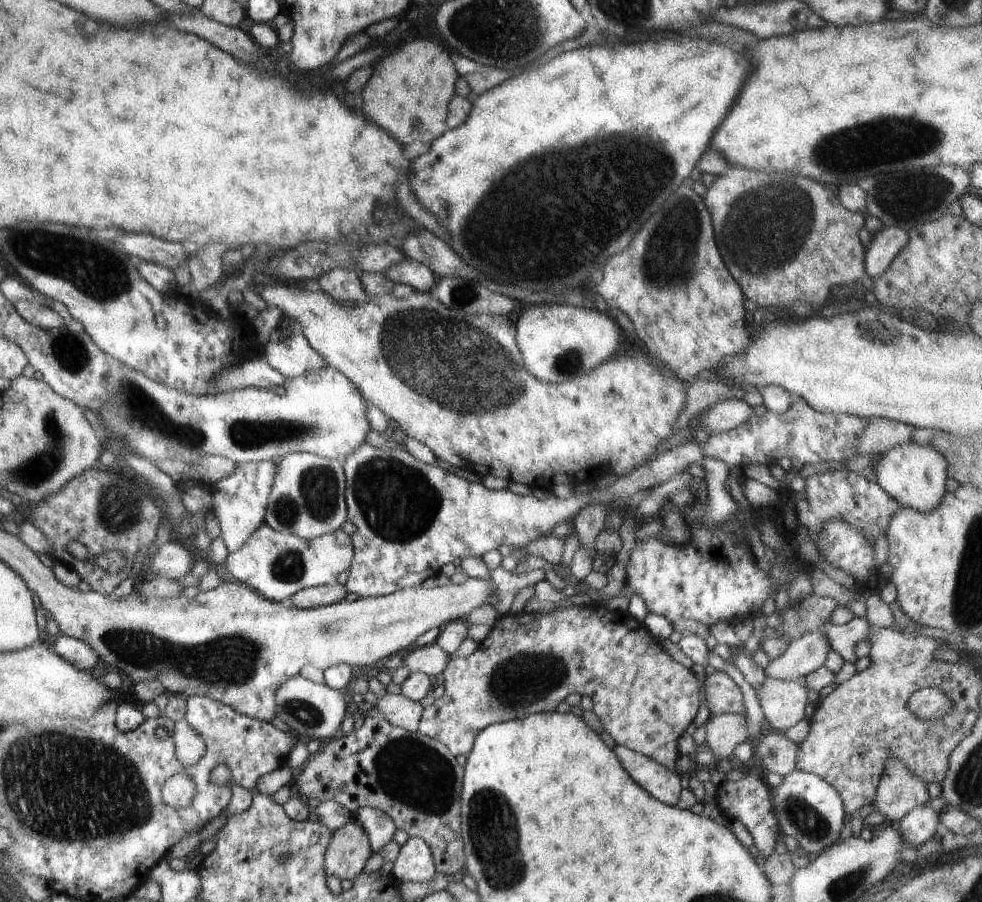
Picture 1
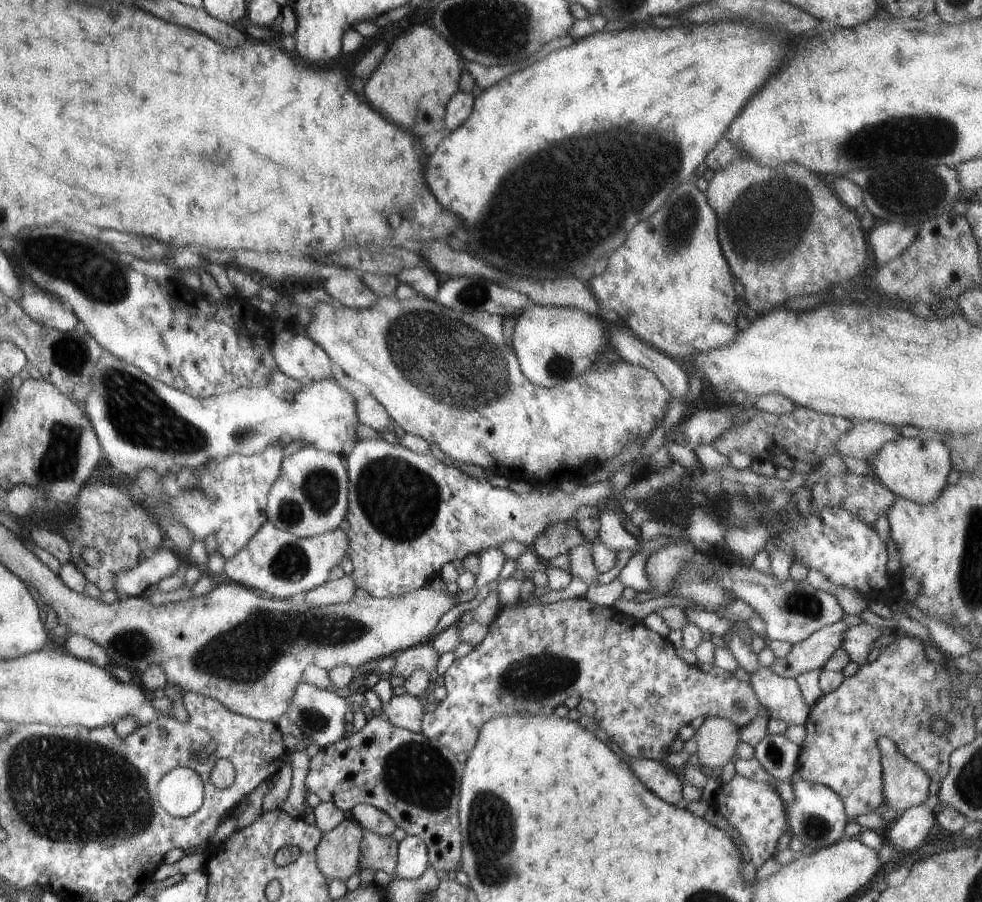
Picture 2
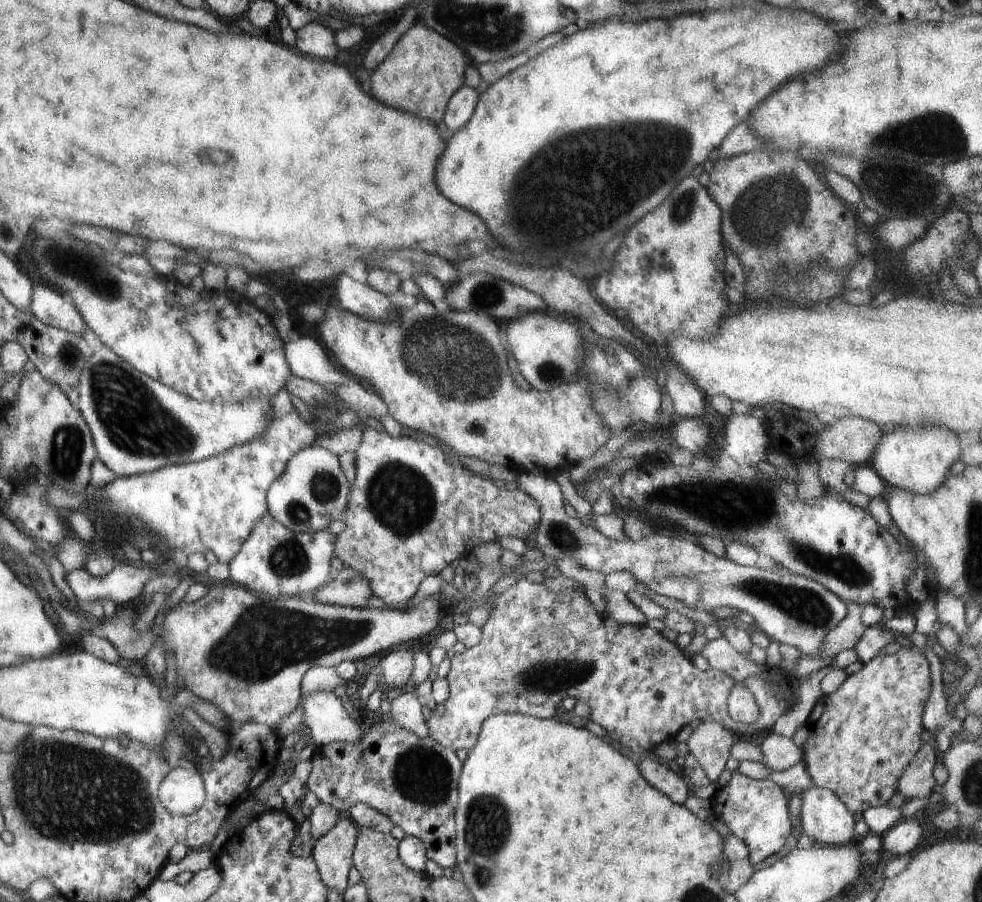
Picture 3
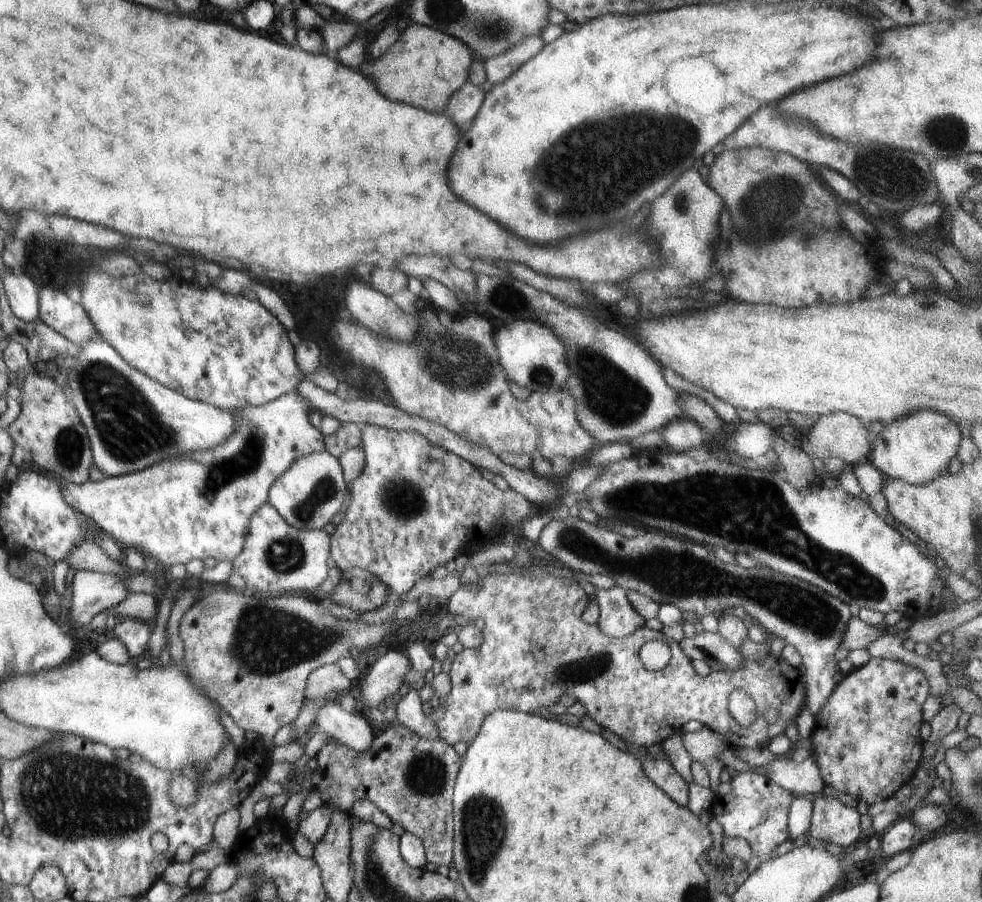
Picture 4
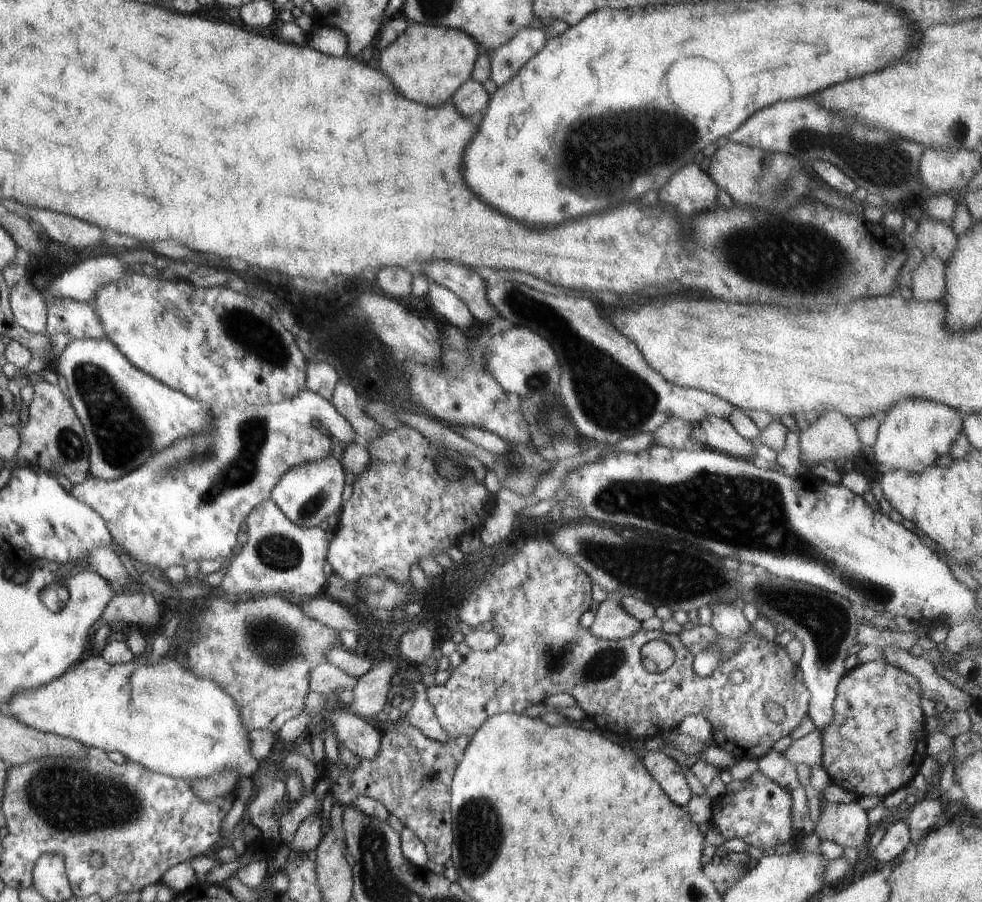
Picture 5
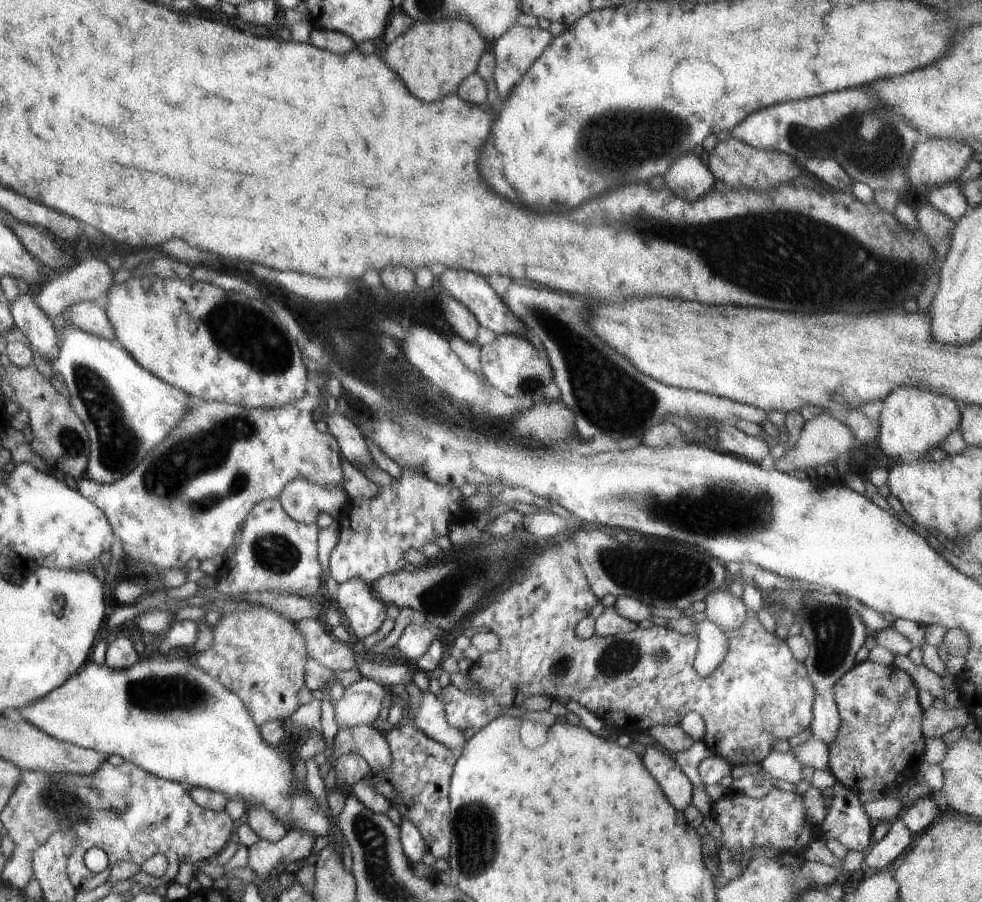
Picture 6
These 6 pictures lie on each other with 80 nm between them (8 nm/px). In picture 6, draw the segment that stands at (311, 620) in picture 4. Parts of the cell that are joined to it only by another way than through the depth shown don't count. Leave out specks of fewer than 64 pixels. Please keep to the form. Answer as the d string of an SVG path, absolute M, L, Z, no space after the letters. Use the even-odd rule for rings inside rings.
M255 604L246 610L212 615L211 627L213 628L212 644L207 651L200 651L200 654L196 654L193 665L212 678L218 679L218 682L221 682L228 690L237 694L249 710L250 716L253 716L257 727L270 721L284 723L288 720L300 708L298 692L306 685L305 662L312 659L298 625L269 606Z

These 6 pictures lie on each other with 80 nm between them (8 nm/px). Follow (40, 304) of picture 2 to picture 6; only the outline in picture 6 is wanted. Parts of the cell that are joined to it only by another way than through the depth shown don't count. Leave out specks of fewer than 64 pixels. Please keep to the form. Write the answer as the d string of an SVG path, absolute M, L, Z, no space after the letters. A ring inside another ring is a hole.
M79 302L61 312L61 320L54 326L57 339L63 337L65 327L78 327L88 334L103 337L110 342L116 342L115 330L108 322L104 307L93 302Z

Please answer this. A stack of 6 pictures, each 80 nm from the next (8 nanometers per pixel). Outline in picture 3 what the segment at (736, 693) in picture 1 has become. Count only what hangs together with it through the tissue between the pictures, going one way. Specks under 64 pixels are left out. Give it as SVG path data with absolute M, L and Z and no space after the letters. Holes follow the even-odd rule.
M522 578L512 584L512 586L510 586L510 588L508 588L505 592L500 594L494 594L491 590L489 590L487 594L476 599L460 598L452 601L454 612L464 615L468 615L468 612L470 612L472 608L477 608L482 604L487 604L489 601L494 603L488 618L488 622L486 622L484 627L481 629L482 635L480 643L476 644L476 646L467 647L462 654L456 654L454 658L452 658L452 666L447 675L448 684L450 685L450 698L448 698L446 703L440 707L439 712L431 714L428 713L427 715L426 724L428 724L428 730L430 730L430 739L433 739L435 742L440 742L442 746L444 746L447 750L452 750L452 752L456 752L458 748L464 748L464 750L467 751L474 748L482 724L494 714L521 713L522 715L535 718L553 719L556 714L556 710L560 707L562 701L567 697L572 697L576 699L576 701L582 701L583 703L587 704L590 708L590 718L592 718L596 724L600 724L600 726L606 730L606 733L608 734L608 741L614 742L614 744L616 744L616 750L620 748L620 750L624 750L624 753L628 754L628 756L633 754L638 754L638 756L640 756L640 754L644 754L644 752L652 752L655 747L662 742L672 742L683 726L686 726L696 719L701 720L702 722L720 722L723 728L730 730L738 741L744 741L744 738L760 733L769 734L774 727L776 720L792 710L792 706L790 706L790 704L788 704L784 698L780 698L780 696L772 694L772 692L770 692L770 688L768 688L768 682L778 682L778 684L780 684L780 682L790 680L791 676L784 674L784 672L780 672L777 666L774 666L773 668L766 667L766 676L748 676L747 678L744 678L744 681L742 682L742 684L744 684L744 686L746 686L746 688L752 692L752 696L754 696L754 700L756 700L756 703L758 704L758 709L760 712L758 720L756 720L754 724L750 725L738 724L738 722L734 722L734 720L732 720L730 717L730 714L728 714L726 698L728 698L730 690L734 688L734 684L737 684L736 681L734 681L730 676L719 674L712 669L708 670L708 672L700 672L700 670L698 670L691 662L690 658L685 655L675 643L670 642L670 640L665 638L661 632L657 632L656 630L649 628L647 625L620 626L620 624L616 624L614 620L610 620L608 616L598 614L598 612L594 610L594 606L592 606L592 604L588 601L585 594L580 592L577 587L565 588L558 591L549 591L543 583L534 584L534 582Z

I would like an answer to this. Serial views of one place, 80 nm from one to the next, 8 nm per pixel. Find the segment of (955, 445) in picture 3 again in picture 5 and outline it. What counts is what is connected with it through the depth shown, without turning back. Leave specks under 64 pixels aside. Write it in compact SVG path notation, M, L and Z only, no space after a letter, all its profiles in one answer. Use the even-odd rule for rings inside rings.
M904 399L884 414L872 447L881 471L903 470L919 475L933 467L940 456L948 454L958 435L963 432L960 414L949 406L929 400Z

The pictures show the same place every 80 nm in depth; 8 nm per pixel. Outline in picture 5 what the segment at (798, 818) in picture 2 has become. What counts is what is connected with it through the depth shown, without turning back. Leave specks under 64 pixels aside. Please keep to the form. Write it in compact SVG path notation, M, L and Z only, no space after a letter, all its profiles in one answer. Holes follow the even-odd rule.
M858 802L829 803L822 805L813 833L821 840L832 840L842 848L867 850L868 836L867 810L860 807Z

